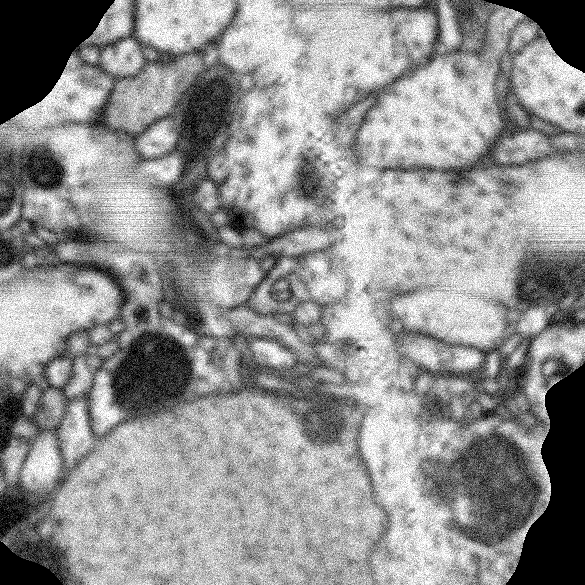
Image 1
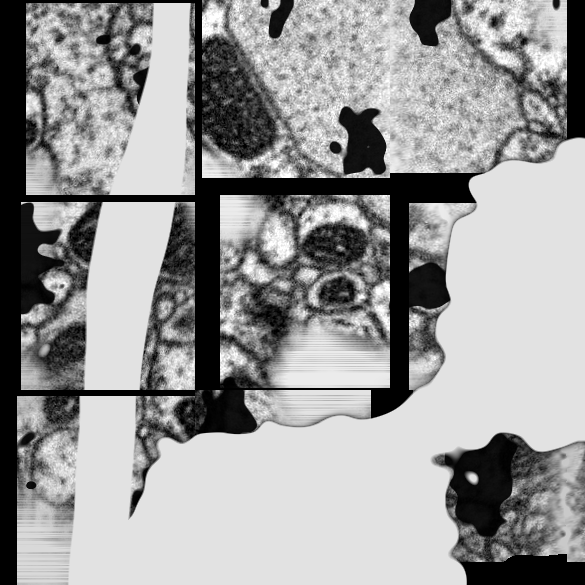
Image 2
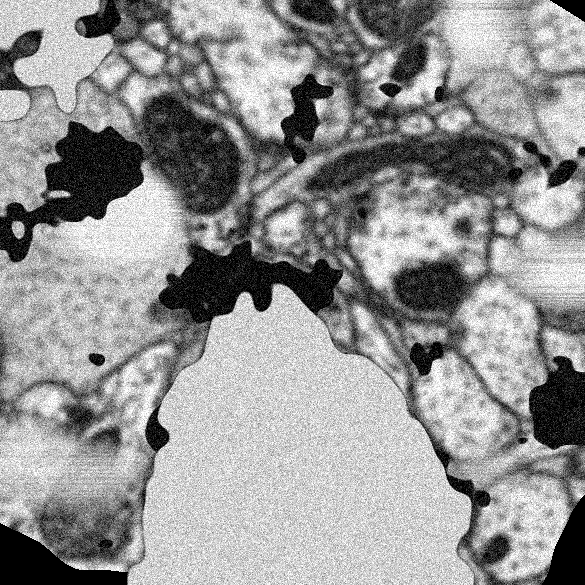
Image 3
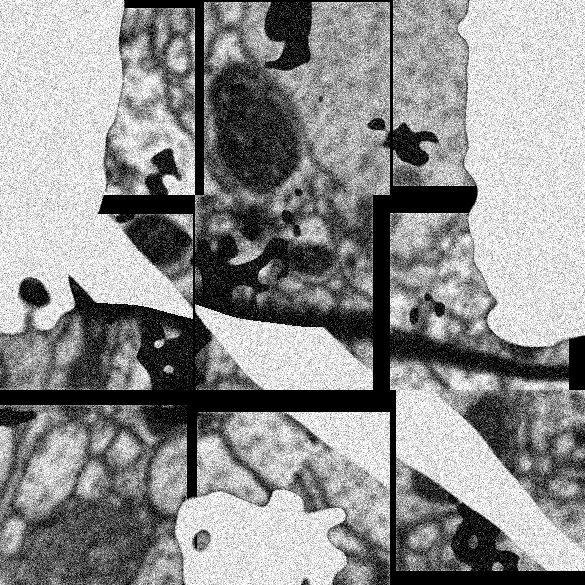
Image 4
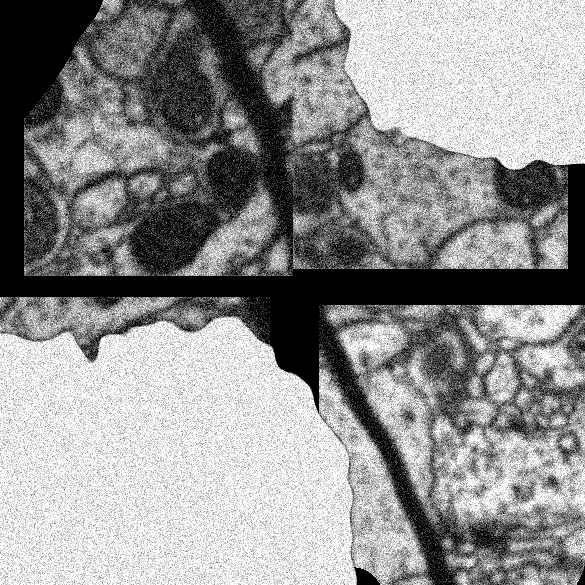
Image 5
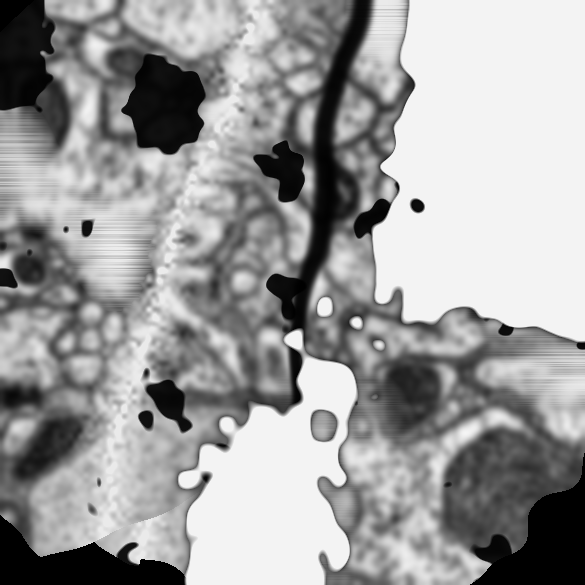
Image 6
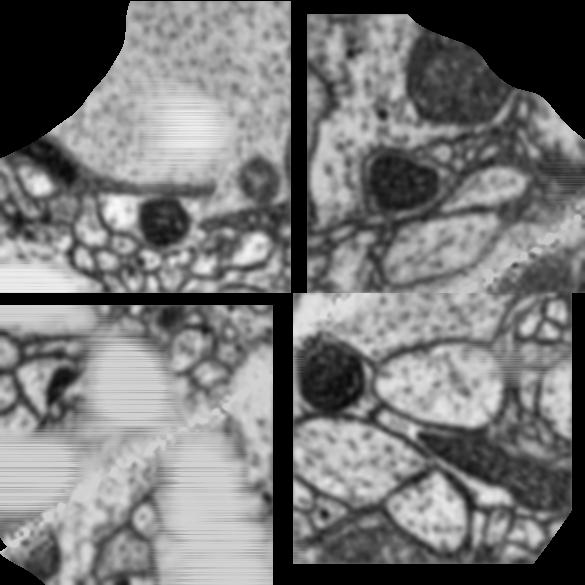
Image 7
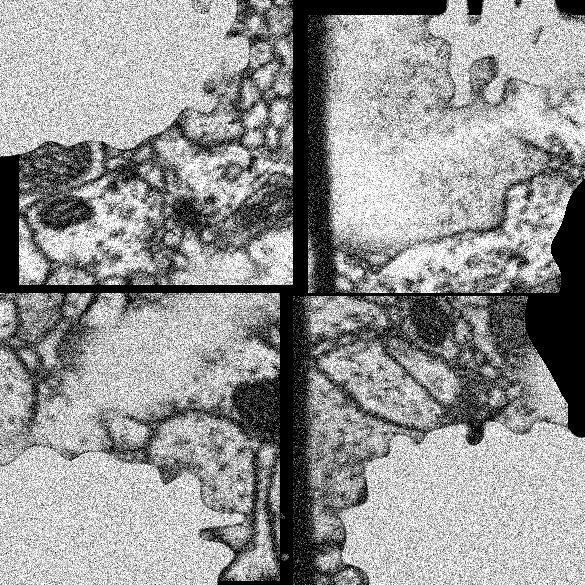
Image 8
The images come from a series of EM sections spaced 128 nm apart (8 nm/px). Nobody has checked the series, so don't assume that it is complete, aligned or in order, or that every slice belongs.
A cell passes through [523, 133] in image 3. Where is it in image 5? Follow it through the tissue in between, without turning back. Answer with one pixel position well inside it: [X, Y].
[123, 44]

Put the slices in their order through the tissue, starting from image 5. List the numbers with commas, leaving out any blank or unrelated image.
5, 2, 4, 3, 1, 8, 7, 6

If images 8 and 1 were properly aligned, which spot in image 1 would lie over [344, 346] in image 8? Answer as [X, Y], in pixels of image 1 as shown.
[395, 324]

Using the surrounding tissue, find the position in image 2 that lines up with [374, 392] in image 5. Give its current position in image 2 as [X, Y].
[422, 231]

